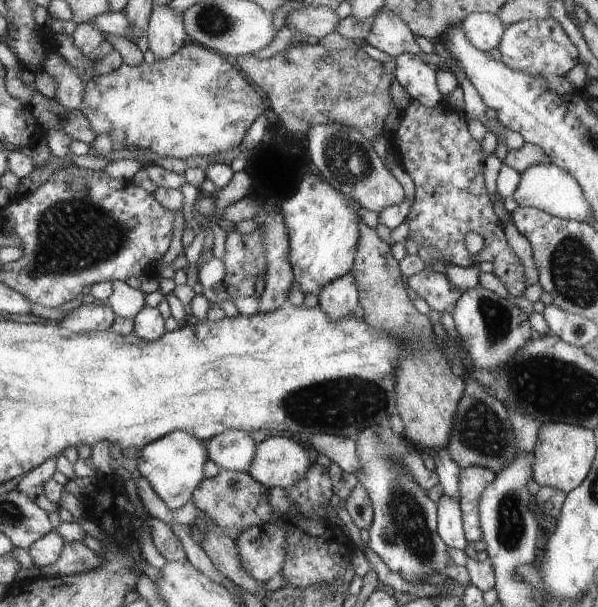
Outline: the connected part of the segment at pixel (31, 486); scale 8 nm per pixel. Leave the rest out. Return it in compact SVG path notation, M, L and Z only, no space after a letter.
M58 453L57 457L50 457L49 461L46 461L43 465L38 465L33 472L29 472L26 476L22 477L17 491L24 493L27 497L30 497L40 509L46 511L48 514L58 511L58 505L56 503L50 503L48 497L44 493L44 483L51 479L56 470L56 461L58 457L63 453Z

